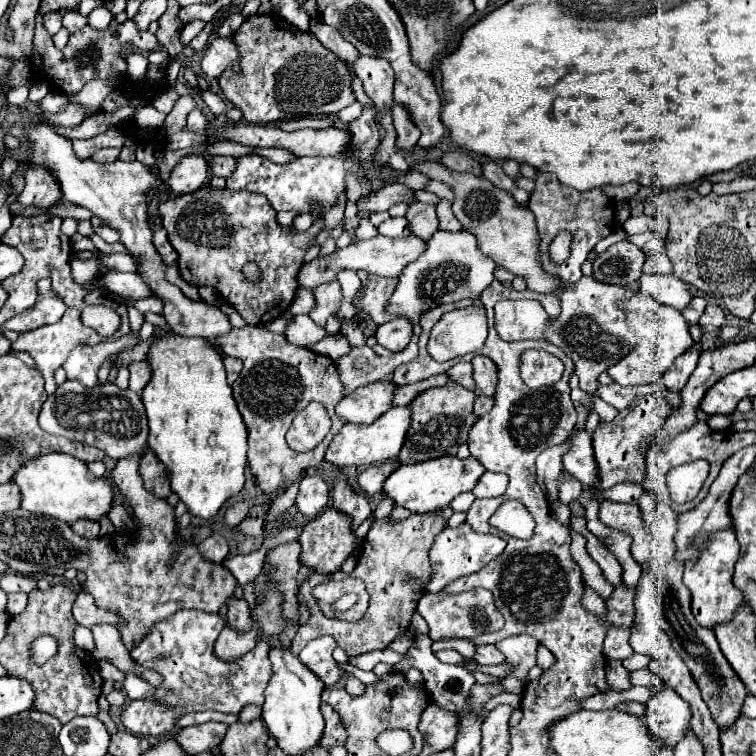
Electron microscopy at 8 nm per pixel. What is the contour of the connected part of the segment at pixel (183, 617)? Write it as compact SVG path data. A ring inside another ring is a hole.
M176 611L168 619L152 625L140 643L130 649L134 661L156 669L164 677L164 685L156 689L152 701L130 701L122 711L122 723L130 733L168 735L174 731L176 717L190 711L216 709L238 715L246 705L264 705L264 689L272 677L266 643L256 645L236 663L222 663L214 655L214 641L224 625L226 619L222 619L222 615Z

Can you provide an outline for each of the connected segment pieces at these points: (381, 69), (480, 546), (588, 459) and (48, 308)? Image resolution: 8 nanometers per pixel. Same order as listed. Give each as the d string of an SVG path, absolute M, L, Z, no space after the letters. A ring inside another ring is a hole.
M360 55L354 61L354 73L362 81L366 95L374 101L378 111L386 111L394 105L394 69L386 59Z
M468 523L460 525L458 529L450 529L446 527L436 539L434 545L428 553L430 563L432 563L432 579L428 583L428 593L440 593L448 583L452 583L458 577L470 575L480 571L484 565L488 565L494 557L498 557L504 549L506 541L500 539L498 535L480 535L480 533L472 533L468 529Z
M572 429L570 447L562 455L562 465L582 485L596 485L596 465L592 465L592 437L584 429Z
M48 279L40 281L38 289L40 289L40 301L32 309L8 319L4 323L4 329L24 333L24 331L32 331L32 329L38 329L42 325L50 325L50 323L56 323L62 319L66 305L58 297L54 297L54 293L50 289L50 281Z

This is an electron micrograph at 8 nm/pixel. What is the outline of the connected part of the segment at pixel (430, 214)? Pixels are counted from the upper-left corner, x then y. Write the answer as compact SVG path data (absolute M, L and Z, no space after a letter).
M414 201L410 205L410 219L412 219L412 229L414 235L420 237L422 241L428 241L432 233L438 231L438 217L436 217L436 207L428 203Z

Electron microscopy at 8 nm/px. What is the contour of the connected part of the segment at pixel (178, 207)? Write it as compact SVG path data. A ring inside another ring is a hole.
M204 185L196 193L188 193L184 197L172 197L160 205L162 227L168 233L172 247L178 253L178 271L182 279L194 287L214 287L224 301L228 301L248 325L270 323L276 317L288 311L296 289L298 289L298 271L302 267L304 253L308 251L308 243L322 231L324 219L314 221L314 225L306 233L294 233L292 227L280 227L276 223L276 211L268 203L264 195L250 191L230 191L230 189L214 189ZM248 261L256 261L262 269L262 281L258 285L250 283L242 275L242 265Z

